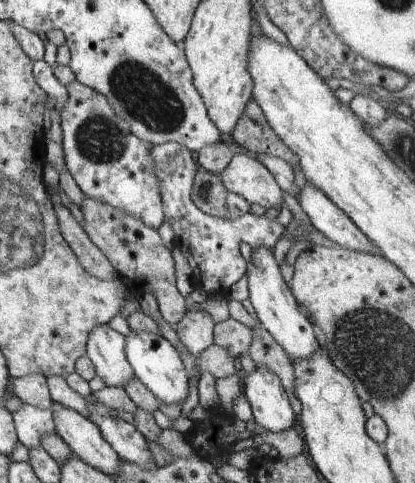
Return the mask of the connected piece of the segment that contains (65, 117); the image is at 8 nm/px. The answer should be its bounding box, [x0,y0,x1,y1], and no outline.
[61,80,165,230]

